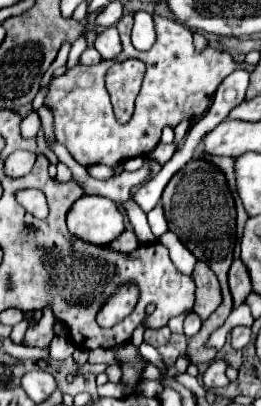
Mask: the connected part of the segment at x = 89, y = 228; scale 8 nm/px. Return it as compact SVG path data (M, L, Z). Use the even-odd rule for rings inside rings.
M82 195L68 213L68 229L92 245L110 245L124 231L124 217L112 199Z

